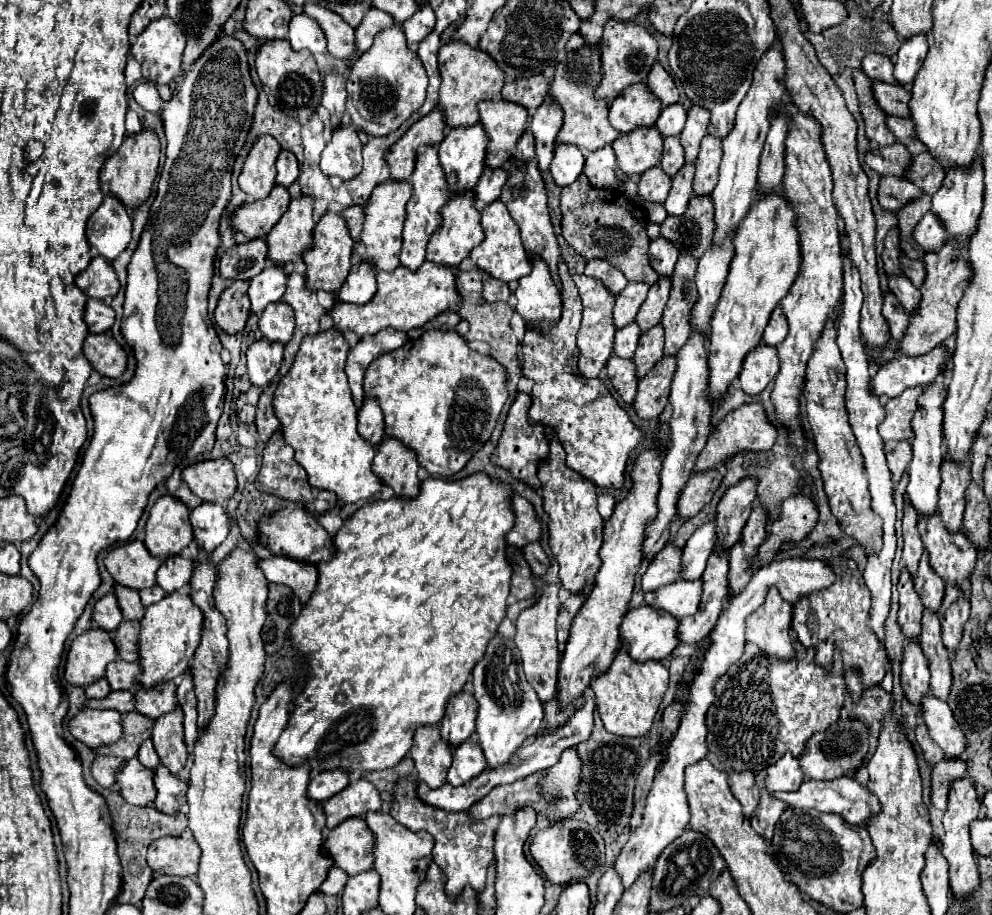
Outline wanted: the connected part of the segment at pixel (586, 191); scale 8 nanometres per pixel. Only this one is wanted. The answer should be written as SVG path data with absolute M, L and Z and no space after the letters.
M584 174L570 186L562 188L562 236L564 240L586 260L608 260L612 266L620 268L630 282L654 284L660 276L648 260L648 216L638 206L626 200L618 190L612 188L592 188Z

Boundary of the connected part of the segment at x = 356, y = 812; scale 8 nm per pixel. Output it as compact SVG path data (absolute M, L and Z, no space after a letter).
M360 778L332 796L332 800L326 800L322 806L326 812L326 828L334 828L350 816L364 816L370 810L376 812L382 806L382 800L374 784Z

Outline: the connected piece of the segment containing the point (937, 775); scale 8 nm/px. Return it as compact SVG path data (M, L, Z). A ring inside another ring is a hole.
M948 758L932 768L932 804L938 810L946 810L948 806L948 792L952 780L958 778L958 764L966 764L966 762L958 758Z

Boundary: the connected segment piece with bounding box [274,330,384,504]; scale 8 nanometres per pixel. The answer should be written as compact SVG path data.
M328 330L306 336L294 366L276 388L274 410L280 418L284 440L294 448L294 458L306 470L308 482L314 488L332 490L340 500L354 504L380 492L384 484L370 468L376 448L356 432L358 408L344 372L348 352L350 344L342 332Z

